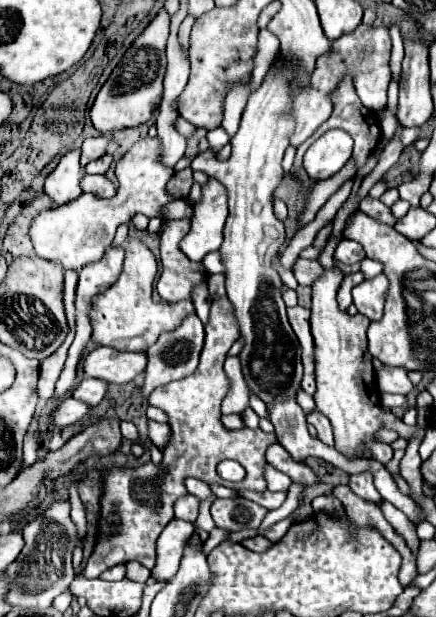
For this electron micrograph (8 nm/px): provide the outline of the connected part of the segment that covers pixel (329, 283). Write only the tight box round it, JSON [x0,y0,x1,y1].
[311,268,401,464]

